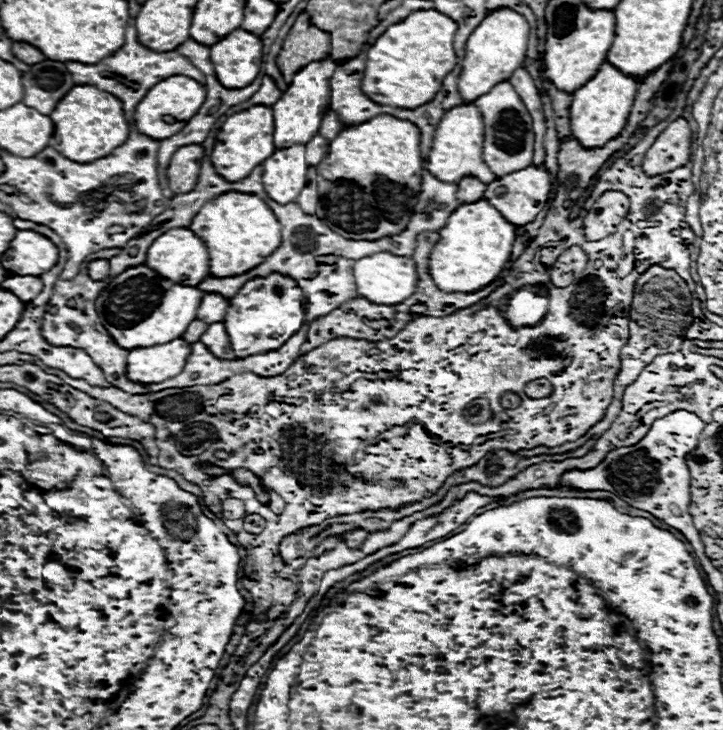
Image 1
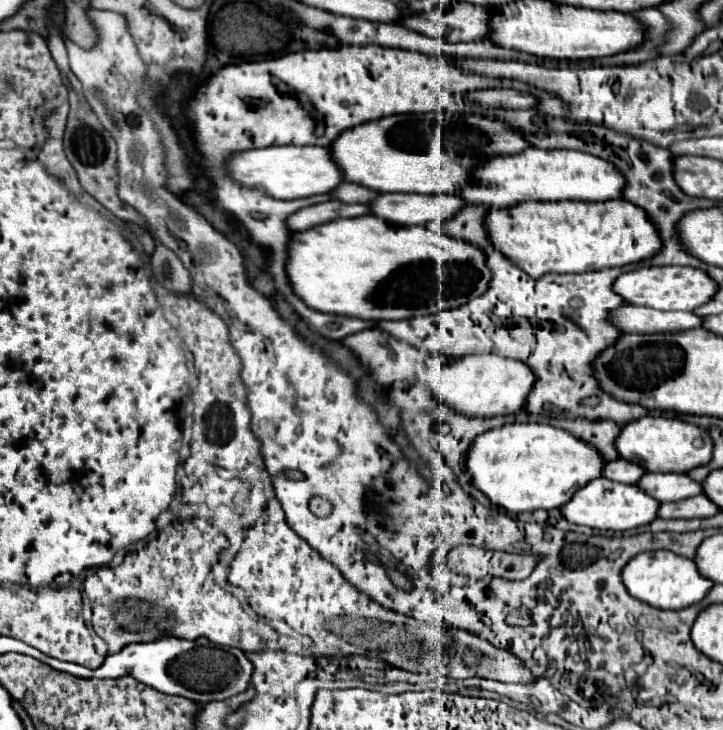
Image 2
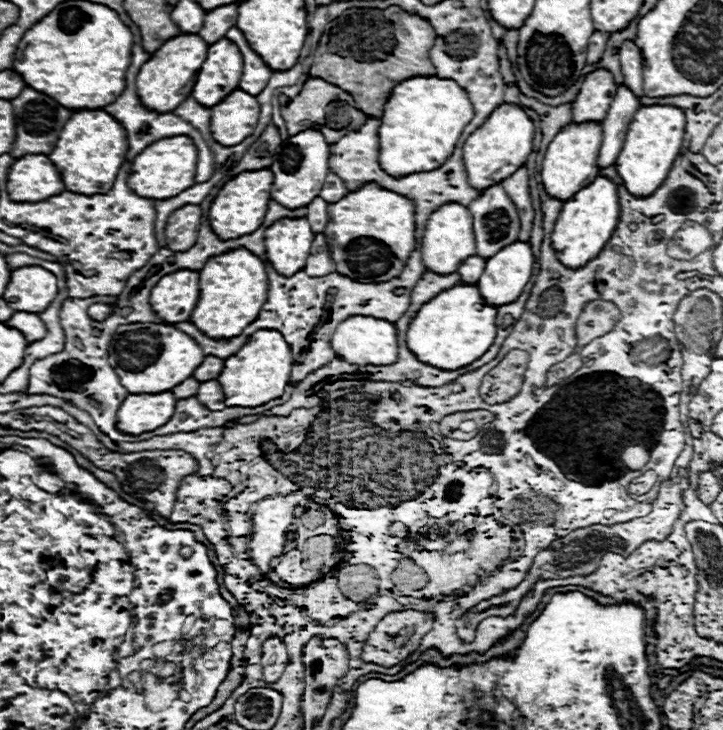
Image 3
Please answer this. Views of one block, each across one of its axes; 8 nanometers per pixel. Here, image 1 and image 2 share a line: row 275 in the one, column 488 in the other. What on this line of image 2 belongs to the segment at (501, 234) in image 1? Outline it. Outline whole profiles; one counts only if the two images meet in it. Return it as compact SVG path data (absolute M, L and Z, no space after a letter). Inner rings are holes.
M506 424L476 436L464 456L470 482L510 514L552 510L602 474L604 460L594 448L548 424Z

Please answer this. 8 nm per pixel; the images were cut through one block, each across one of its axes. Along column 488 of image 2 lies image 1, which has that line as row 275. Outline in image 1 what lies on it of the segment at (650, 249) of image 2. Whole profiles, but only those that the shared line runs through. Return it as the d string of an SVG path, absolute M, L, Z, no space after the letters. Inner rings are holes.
M226 192L206 202L194 216L190 230L206 242L210 254L210 274L216 278L240 276L262 264L280 246L280 224L272 210L254 194Z

